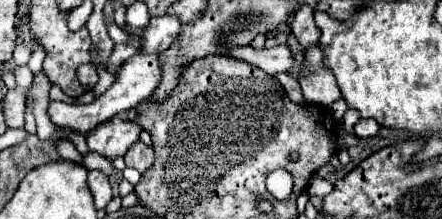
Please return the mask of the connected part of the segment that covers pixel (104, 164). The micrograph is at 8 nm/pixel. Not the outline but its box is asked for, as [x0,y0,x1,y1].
[83,152,115,178]

